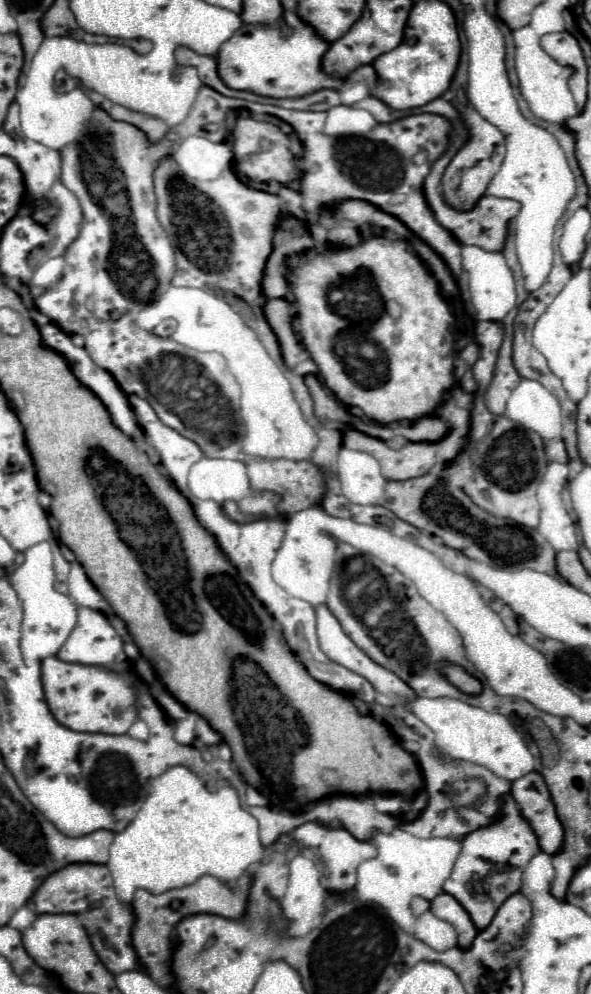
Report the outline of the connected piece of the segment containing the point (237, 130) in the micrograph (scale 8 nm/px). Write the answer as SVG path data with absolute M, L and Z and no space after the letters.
M240 116L232 128L232 150L238 172L250 180L276 180L280 184L288 184L294 178L294 156L290 152L288 136L270 122L260 122L252 116Z

